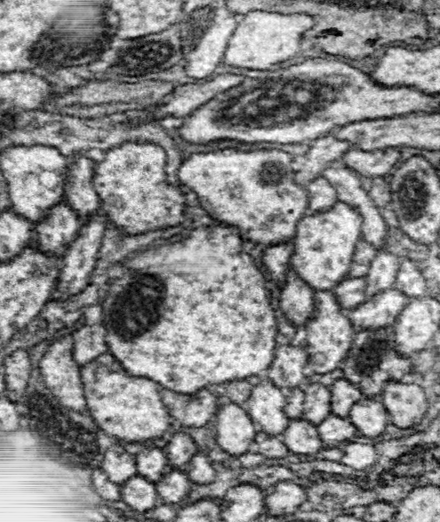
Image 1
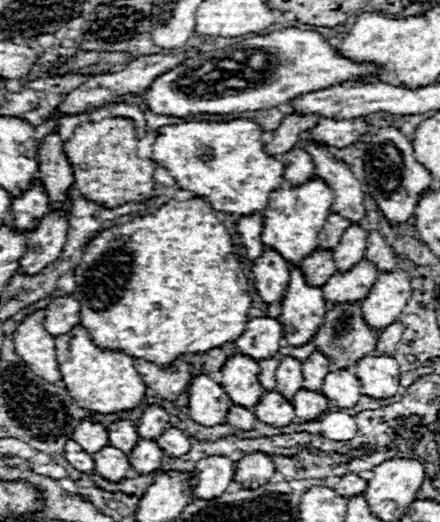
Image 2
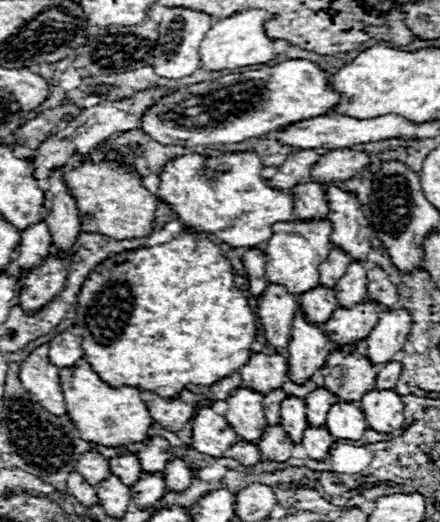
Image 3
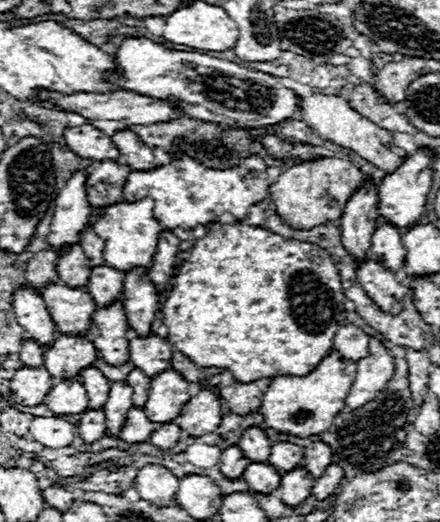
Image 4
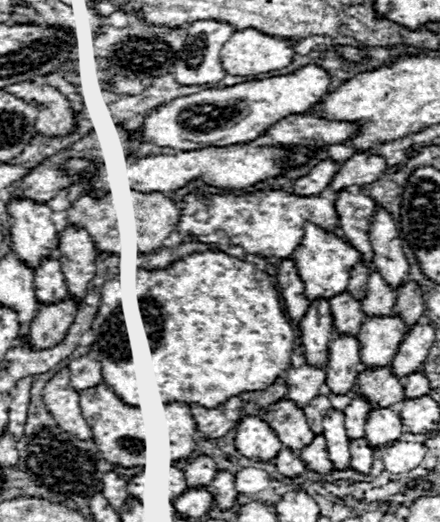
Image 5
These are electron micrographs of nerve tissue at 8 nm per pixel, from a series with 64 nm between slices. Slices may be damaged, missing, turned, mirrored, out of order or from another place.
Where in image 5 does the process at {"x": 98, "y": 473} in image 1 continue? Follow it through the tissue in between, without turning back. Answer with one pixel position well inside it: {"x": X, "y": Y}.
{"x": 107, "y": 517}

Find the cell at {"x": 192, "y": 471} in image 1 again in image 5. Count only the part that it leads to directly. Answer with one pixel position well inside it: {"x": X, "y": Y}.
{"x": 223, "y": 490}

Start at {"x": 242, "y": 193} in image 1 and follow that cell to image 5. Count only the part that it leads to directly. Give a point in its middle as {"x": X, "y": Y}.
{"x": 270, "y": 223}

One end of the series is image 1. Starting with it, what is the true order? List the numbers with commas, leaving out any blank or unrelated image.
1, 2, 3, 4, 5

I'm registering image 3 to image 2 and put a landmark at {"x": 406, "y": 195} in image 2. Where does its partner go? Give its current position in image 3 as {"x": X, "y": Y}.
{"x": 411, "y": 225}

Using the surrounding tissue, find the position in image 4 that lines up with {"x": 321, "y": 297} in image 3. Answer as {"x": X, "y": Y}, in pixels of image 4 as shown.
{"x": 98, "y": 271}

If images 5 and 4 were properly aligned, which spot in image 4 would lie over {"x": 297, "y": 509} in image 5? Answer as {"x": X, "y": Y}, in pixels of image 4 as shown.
{"x": 158, "y": 486}

